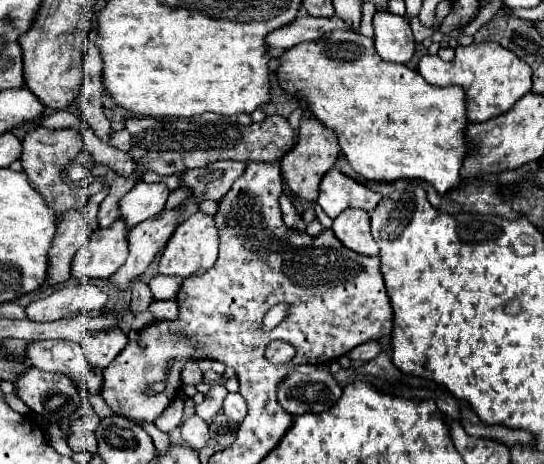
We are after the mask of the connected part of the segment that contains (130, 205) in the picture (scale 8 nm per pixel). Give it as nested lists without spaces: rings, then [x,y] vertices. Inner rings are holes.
[[[140,181],[120,203],[120,217],[128,227],[138,225],[150,217],[156,217],[170,195],[170,189],[164,183],[144,183]]]

